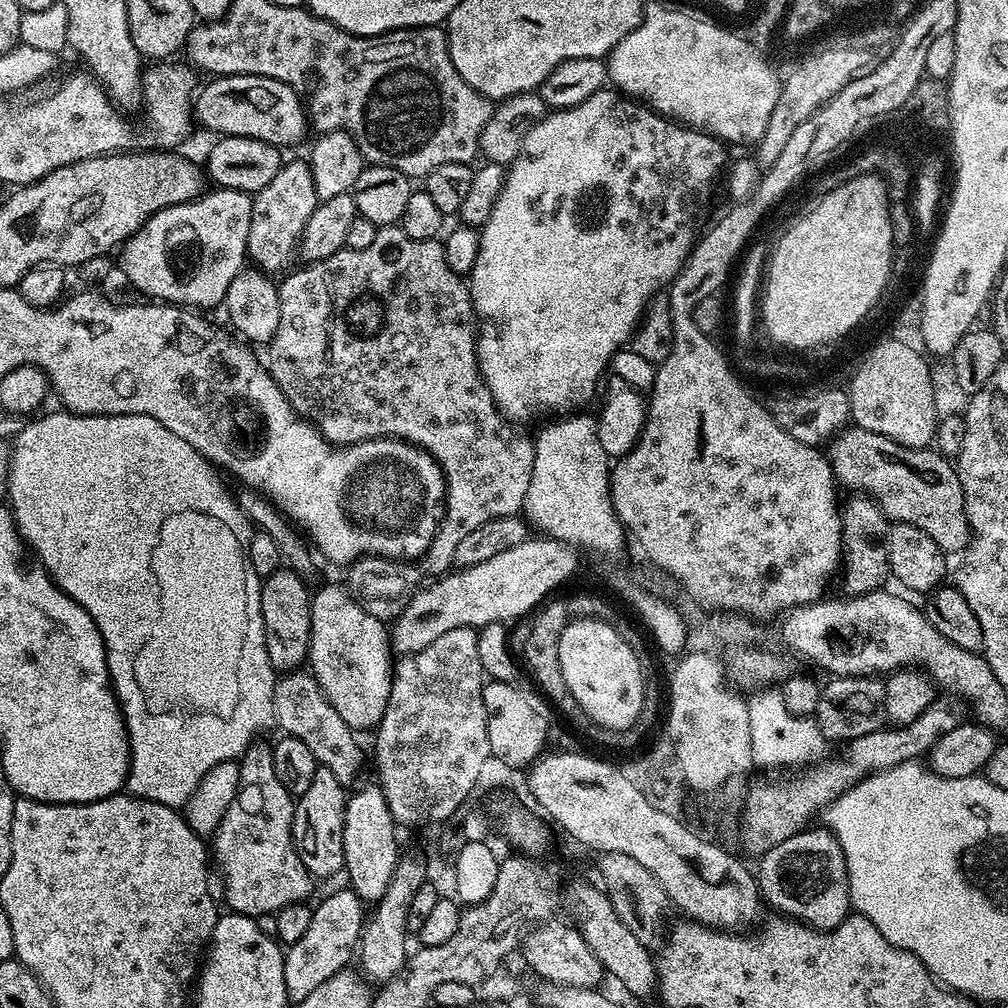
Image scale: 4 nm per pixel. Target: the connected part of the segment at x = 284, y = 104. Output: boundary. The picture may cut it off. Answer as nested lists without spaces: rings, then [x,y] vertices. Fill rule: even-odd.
[[[250,74],[217,76],[209,81],[194,96],[194,116],[199,127],[201,124],[220,136],[258,138],[277,146],[296,144],[310,132],[310,121],[304,102],[293,88],[286,86],[286,82]]]

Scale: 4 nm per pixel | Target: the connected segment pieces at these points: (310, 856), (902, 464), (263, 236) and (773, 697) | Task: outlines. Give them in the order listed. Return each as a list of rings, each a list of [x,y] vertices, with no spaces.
[[[318,766],[309,789],[297,797],[295,816],[292,819],[292,844],[296,848],[298,858],[302,858],[302,866],[313,878],[320,876],[336,876],[344,872],[344,826],[345,806],[348,804],[346,786],[338,782],[338,778],[326,767]]]
[[[848,426],[831,441],[832,449],[827,449],[826,455],[832,466],[832,475],[841,485],[844,484],[856,494],[869,496],[876,505],[884,511],[889,521],[897,524],[918,526],[946,554],[963,553],[972,539],[972,528],[968,525],[968,514],[964,505],[962,482],[958,478],[953,461],[940,455],[935,447],[907,448],[882,434],[874,434],[865,428]]]
[[[285,163],[278,174],[274,174],[270,186],[262,186],[262,190],[251,197],[250,219],[246,224],[247,259],[265,274],[287,273],[293,267],[296,247],[299,244],[301,247],[305,239],[310,214],[314,214],[317,203],[311,167],[307,163]]]
[[[779,690],[760,691],[753,691],[747,697],[753,761],[764,768],[788,768],[791,764],[803,765],[805,762],[819,761],[825,755],[826,741],[818,730],[815,719],[790,714],[790,710],[786,710],[786,702],[782,702]]]

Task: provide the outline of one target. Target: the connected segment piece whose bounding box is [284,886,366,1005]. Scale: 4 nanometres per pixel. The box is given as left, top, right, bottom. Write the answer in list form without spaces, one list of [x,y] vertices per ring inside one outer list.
[[[343,886],[337,892],[332,892],[320,905],[312,908],[310,927],[306,934],[298,938],[298,942],[287,945],[284,952],[284,981],[286,994],[293,1005],[307,998],[326,978],[345,971],[348,964],[353,963],[358,952],[360,933],[364,931],[366,923],[366,905],[353,892],[351,887]]]

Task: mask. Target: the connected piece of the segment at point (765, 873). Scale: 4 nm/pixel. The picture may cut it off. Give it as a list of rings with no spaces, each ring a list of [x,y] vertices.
[[[805,827],[759,857],[758,883],[766,904],[809,928],[837,928],[850,912],[848,871],[842,846],[827,827]]]

